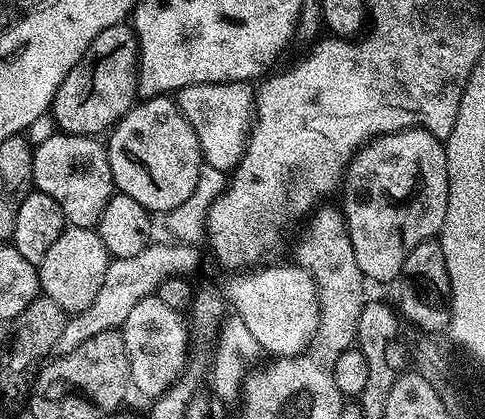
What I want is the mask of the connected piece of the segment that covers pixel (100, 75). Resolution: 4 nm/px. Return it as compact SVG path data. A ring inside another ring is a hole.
M132 24L112 25L107 27L107 31L99 31L99 35L95 35L95 43L91 43L83 59L79 59L79 63L67 71L67 79L63 79L59 91L53 97L51 116L56 128L63 133L84 137L112 130L138 100L138 68L137 35L133 32Z

